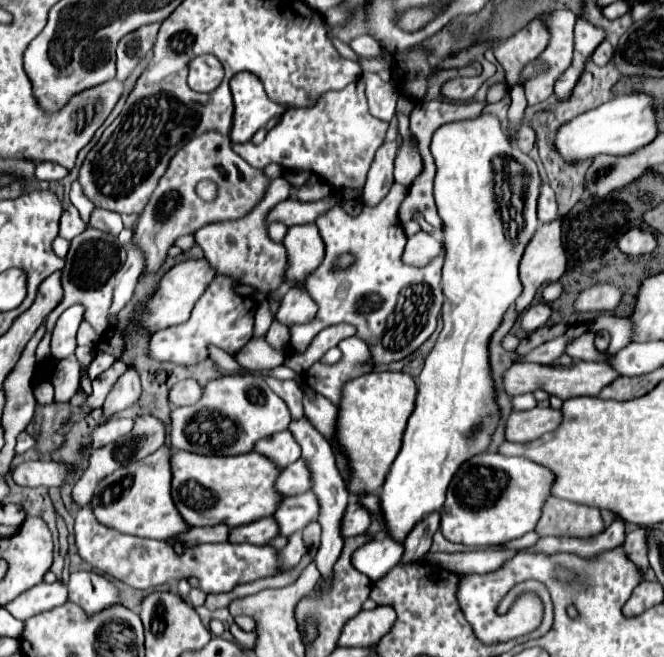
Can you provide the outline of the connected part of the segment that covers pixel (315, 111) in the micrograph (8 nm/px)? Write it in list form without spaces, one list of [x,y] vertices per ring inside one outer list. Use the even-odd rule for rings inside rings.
[[[359,78],[345,90],[327,92],[321,96],[321,100],[317,100],[315,106],[289,108],[267,132],[267,138],[261,144],[233,144],[233,150],[253,168],[267,168],[269,164],[279,164],[285,170],[301,168],[317,174],[335,190],[361,190],[369,172],[369,164],[385,140],[385,132],[387,122],[369,114],[365,84],[363,78]]]

